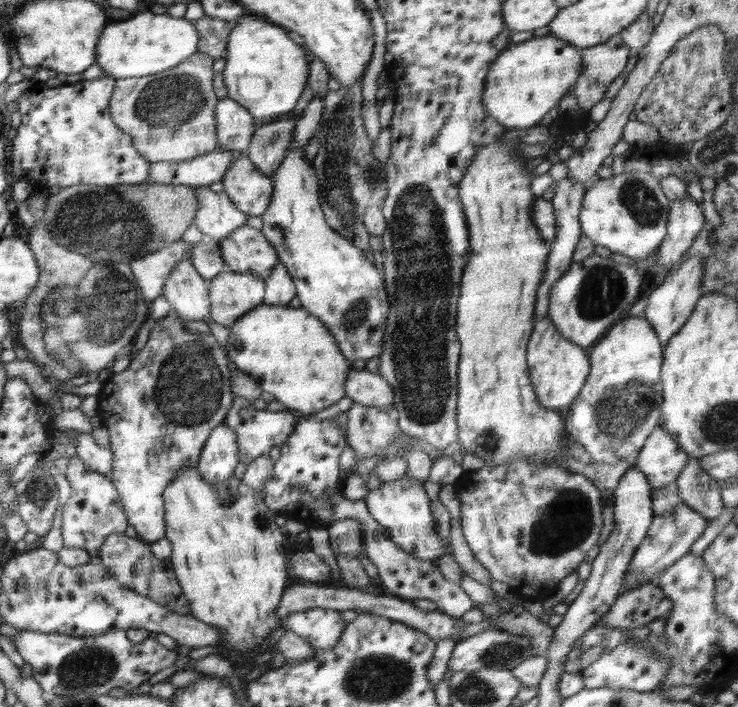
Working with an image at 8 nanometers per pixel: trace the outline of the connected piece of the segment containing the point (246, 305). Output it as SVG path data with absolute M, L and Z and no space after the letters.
M247 273L218 274L209 286L211 320L228 329L264 301L264 281Z

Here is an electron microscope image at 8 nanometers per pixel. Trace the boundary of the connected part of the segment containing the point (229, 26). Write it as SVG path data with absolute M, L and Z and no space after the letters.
M205 15L197 20L192 20L192 23L194 23L194 27L200 33L198 51L212 56L215 60L225 58L228 36L236 28L238 19L222 20Z

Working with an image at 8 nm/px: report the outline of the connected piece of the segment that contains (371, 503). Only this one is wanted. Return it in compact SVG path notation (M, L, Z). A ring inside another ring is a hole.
M400 477L394 481L384 482L370 491L370 494L366 495L364 499L372 518L380 526L384 526L389 533L389 538L404 552L434 564L439 557L452 554L450 545L442 544L434 531L431 500L420 481L410 479L410 477Z

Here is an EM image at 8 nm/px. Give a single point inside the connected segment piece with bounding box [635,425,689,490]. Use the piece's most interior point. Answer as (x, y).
(661, 459)

